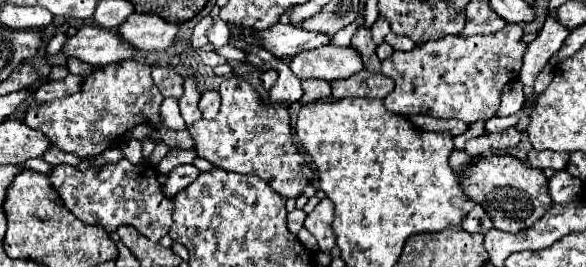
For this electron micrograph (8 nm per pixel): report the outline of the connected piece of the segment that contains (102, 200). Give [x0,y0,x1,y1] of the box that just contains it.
[49,160,173,242]

